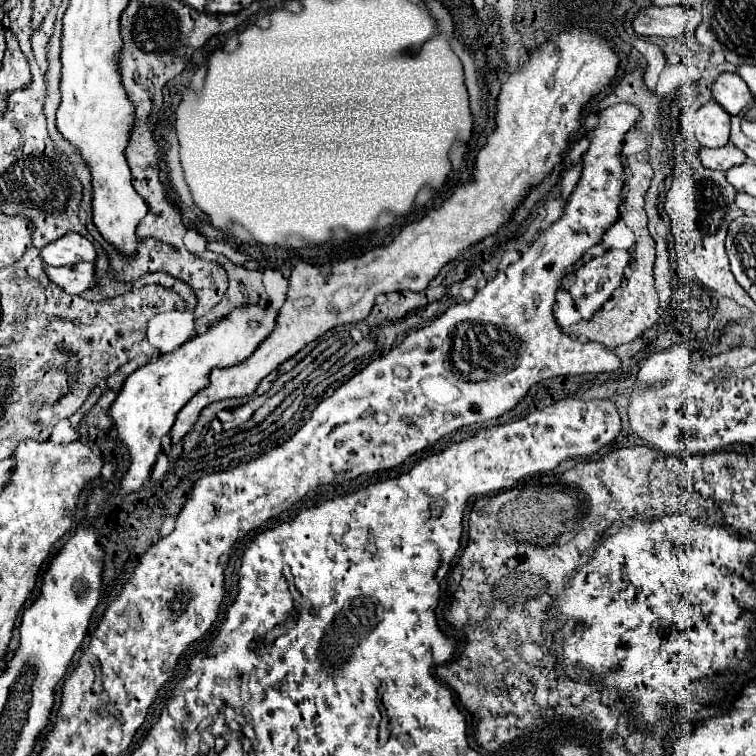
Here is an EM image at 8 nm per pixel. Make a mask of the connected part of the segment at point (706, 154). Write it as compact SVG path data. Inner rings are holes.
M731 143L717 147L717 149L701 147L697 155L699 155L701 165L705 165L707 169L715 169L715 171L725 171L725 169L731 169L731 167L747 161L745 153L741 153L741 149L733 147Z

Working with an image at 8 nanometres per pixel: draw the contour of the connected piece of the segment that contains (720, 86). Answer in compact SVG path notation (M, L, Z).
M721 73L713 81L713 99L729 113L737 115L741 113L749 103L753 103L753 95L749 93L749 87L737 73Z

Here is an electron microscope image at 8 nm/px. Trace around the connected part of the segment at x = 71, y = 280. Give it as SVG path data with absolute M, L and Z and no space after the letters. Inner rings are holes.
M75 263L65 267L45 267L45 275L69 295L79 295L95 285L93 263Z

